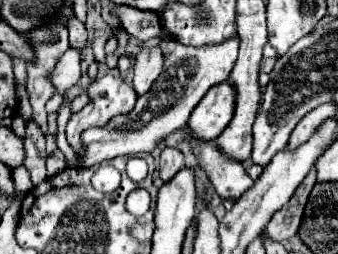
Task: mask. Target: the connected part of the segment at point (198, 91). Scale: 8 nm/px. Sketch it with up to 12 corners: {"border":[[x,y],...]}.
{"border":[[162,40],[164,70],[130,114],[82,132],[76,168],[152,152],[236,64]]}

